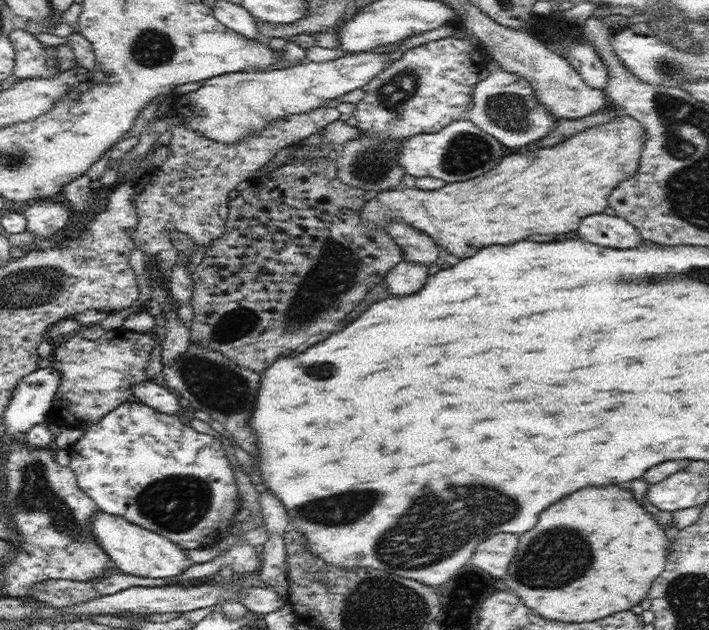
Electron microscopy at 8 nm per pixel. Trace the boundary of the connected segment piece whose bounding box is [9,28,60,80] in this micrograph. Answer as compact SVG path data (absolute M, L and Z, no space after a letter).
M14 29L9 34L15 52L13 74L20 79L56 78L60 72L46 67L45 47L26 29Z

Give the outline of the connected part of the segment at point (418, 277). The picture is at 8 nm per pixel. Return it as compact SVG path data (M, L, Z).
M403 260L391 268L385 276L384 283L394 296L406 296L418 292L428 278L428 265Z

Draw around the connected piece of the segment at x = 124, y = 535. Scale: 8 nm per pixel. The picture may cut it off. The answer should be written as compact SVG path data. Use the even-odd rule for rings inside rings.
M96 510L91 527L96 540L100 542L100 549L106 552L116 571L150 578L170 578L181 575L190 564L188 552L178 547L174 541L106 511Z

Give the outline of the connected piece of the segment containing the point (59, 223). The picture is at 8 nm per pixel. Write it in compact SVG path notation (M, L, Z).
M56 198L42 199L29 206L23 216L27 223L26 231L47 238L69 224L72 210L66 204L56 201Z

